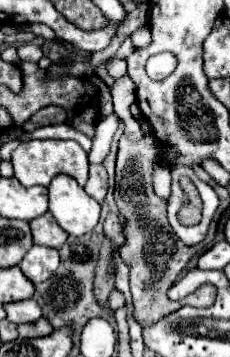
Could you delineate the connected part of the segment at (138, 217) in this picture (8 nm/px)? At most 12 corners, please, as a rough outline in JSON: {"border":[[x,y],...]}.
{"border":[[118,141],[114,197],[126,219],[134,317],[148,327],[182,307],[166,293],[208,249],[176,239],[154,195],[160,143]]}

